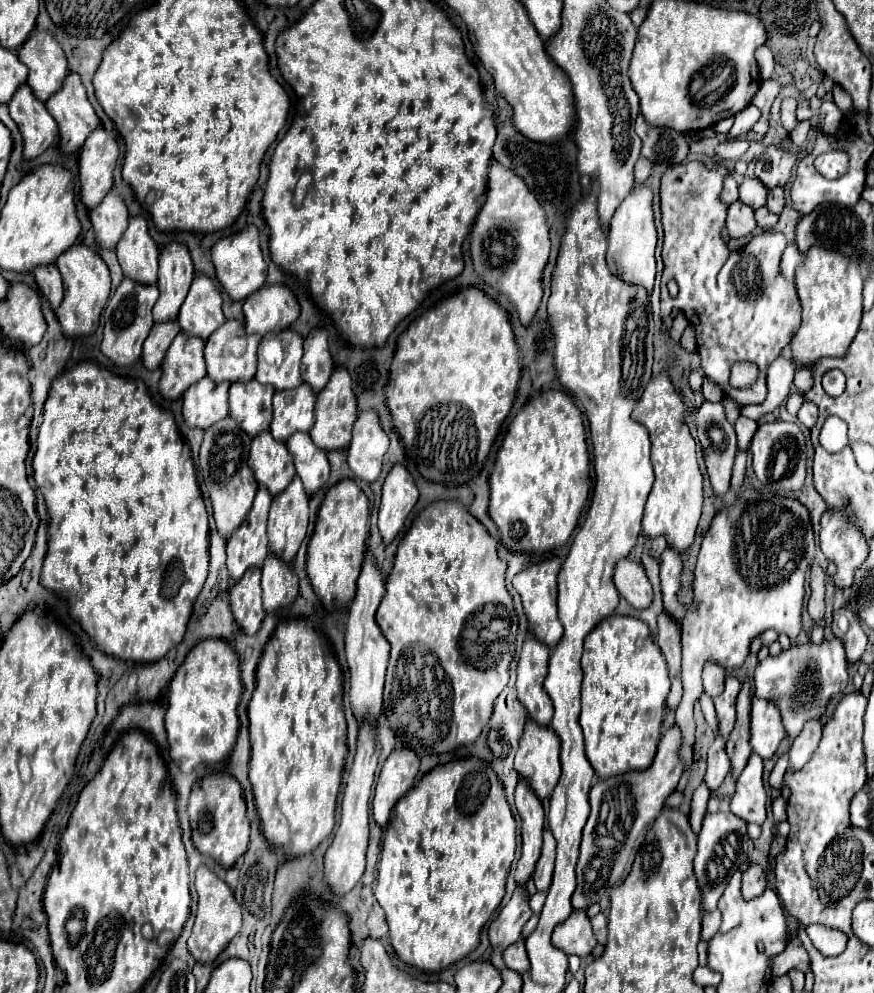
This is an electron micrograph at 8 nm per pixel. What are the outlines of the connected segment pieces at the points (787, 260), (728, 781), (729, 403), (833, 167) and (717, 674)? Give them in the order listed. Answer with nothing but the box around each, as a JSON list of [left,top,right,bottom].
[[780,243,802,281],[711,772,736,799],[722,396,742,424],[814,151,848,179],[702,661,726,699]]

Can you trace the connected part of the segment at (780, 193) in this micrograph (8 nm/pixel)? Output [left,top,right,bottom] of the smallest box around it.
[766,187,784,215]

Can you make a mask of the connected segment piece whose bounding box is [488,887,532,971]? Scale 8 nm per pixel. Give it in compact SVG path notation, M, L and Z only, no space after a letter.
M516 887L516 893L508 901L508 905L500 911L500 915L490 923L490 929L488 929L488 937L494 949L490 955L490 963L498 971L506 967L502 961L502 951L520 939L522 927L530 917L532 917L532 911L528 907L528 891L524 887Z

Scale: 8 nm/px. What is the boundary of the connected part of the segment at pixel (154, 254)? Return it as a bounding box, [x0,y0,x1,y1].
[116,217,160,285]

